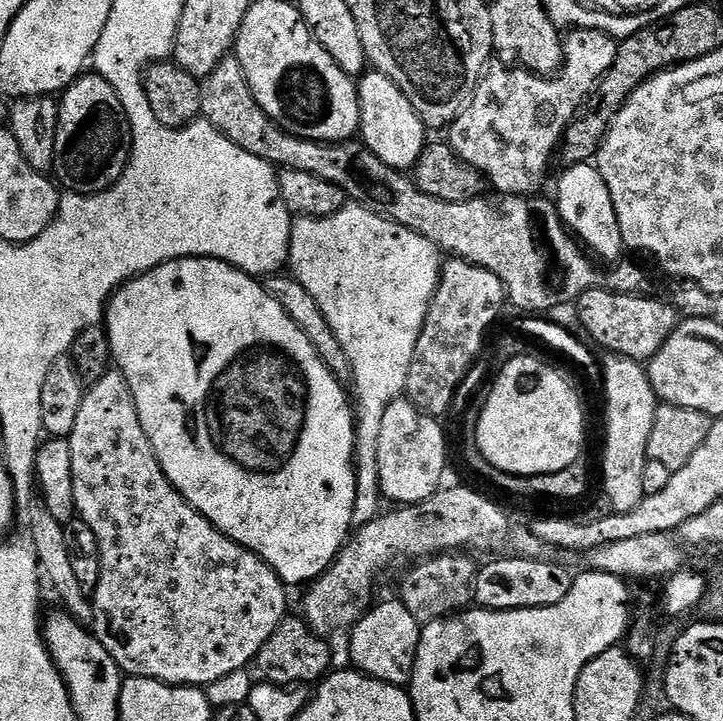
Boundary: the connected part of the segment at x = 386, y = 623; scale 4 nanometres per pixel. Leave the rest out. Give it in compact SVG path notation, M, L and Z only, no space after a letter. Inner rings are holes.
M392 598L385 604L379 604L369 608L367 614L351 629L352 641L348 644L348 652L356 663L353 665L375 680L401 686L411 685L422 626L399 599Z

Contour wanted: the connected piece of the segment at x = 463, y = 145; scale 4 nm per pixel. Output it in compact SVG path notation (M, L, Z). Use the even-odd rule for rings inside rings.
M574 28L563 37L563 42L564 64L551 78L537 76L527 68L509 66L503 62L489 63L476 84L472 99L450 125L452 133L446 136L447 143L469 166L484 175L491 191L492 188L496 191L493 193L527 197L539 193L536 191L543 186L552 160L554 164L554 157L563 141L564 132L568 129L568 123L580 109L581 102L592 93L602 74L614 66L617 41L605 32Z

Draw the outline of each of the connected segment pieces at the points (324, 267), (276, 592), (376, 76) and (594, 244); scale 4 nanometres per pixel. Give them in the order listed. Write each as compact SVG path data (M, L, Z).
M348 202L345 203L343 208L339 208L338 211L329 216L302 216L293 219L287 267L290 269L290 275L298 282L302 282L302 286L306 286L307 292L313 296L314 302L318 302L318 310L322 310L322 314L326 314L326 322L330 322L330 330L334 330L334 338L338 338L338 342L342 342L342 350L346 350L346 358L350 362L350 370L352 371L350 384L351 387L356 387L356 396L354 392L356 489L354 490L352 523L356 528L361 528L370 522L374 522L374 518L381 515L382 512L382 507L380 508L380 504L382 505L380 479L378 478L378 433L382 430L382 418L386 414L386 406L390 406L390 402L399 400L405 395L408 386L408 375L410 374L410 362L414 358L414 350L418 346L418 338L422 334L422 326L426 322L428 307L434 298L436 287L440 281L442 253L429 240L422 238L422 234L414 234L414 230L406 230L406 226L398 226L392 220L387 220L384 216L374 214L369 208L363 208L361 204Z
M110 370L98 382L94 382L84 393L82 410L78 410L78 419L74 422L74 430L66 438L70 442L70 455L74 466L74 502L79 519L94 530L94 538L98 538L100 547L100 577L95 592L91 593L92 619L91 631L98 642L114 658L121 673L138 676L146 680L161 680L164 684L177 686L207 686L219 679L226 678L234 671L247 669L255 661L262 646L274 634L274 630L283 622L288 608L286 585L278 578L278 574L265 560L258 558L250 550L234 542L226 534L219 532L194 506L182 498L179 490L166 478L154 450L150 446L150 438L146 438L146 430L142 430L142 422L138 418L138 410L134 398L130 394L130 386L126 378L118 370Z
M375 70L365 71L359 77L356 93L360 99L359 139L371 152L378 154L386 166L401 170L415 168L426 143L426 126L414 106L410 106L410 98L406 98L406 94L402 94L402 90L398 90L398 86L386 78L386 74Z
M595 163L576 164L573 168L564 168L561 173L554 203L560 209L564 225L597 261L619 261L625 251L622 230L618 226L618 214L614 214L610 190L606 190L606 182L602 182L602 174L596 169Z

